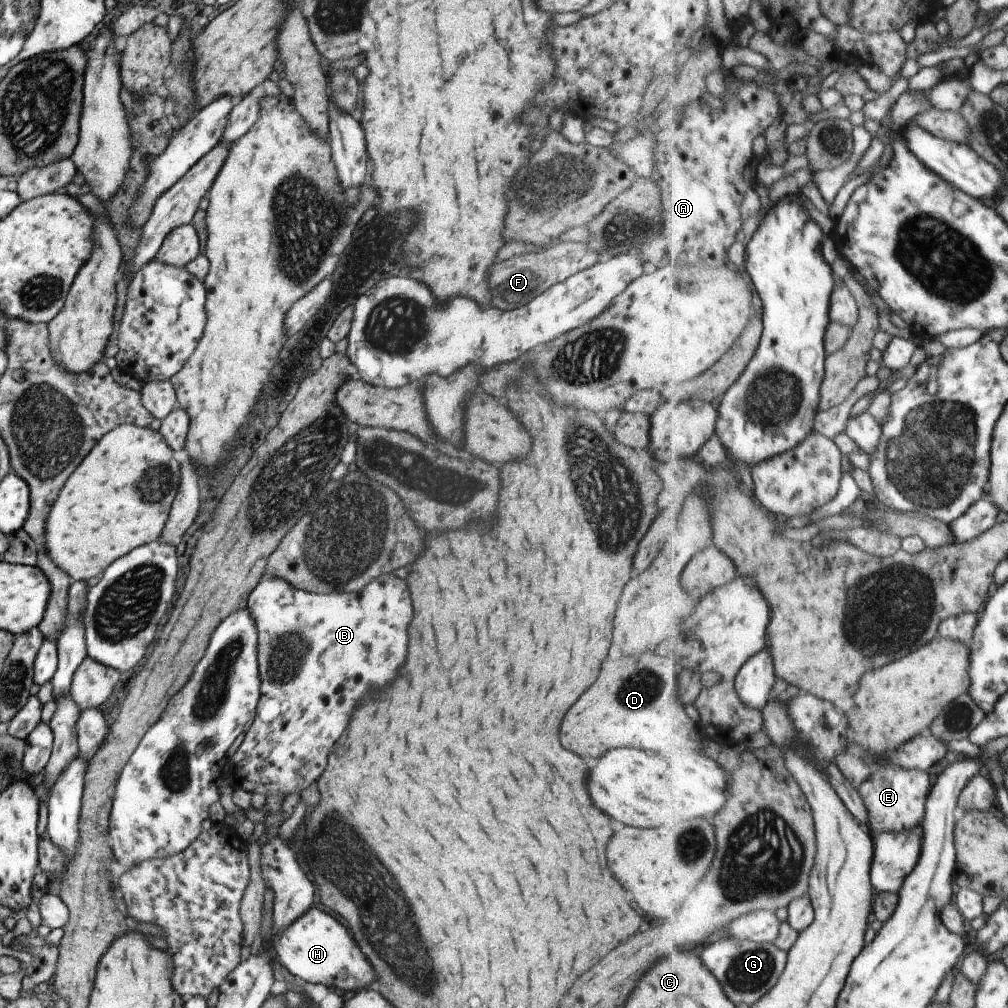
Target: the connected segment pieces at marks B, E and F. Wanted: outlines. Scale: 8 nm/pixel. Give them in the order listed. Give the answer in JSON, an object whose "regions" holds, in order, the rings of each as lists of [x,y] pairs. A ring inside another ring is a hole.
{"regions":[[[[265,573],[257,586],[252,589],[247,600],[247,611],[255,620],[257,632],[257,659],[261,678],[260,698],[257,706],[257,715],[252,726],[246,732],[242,744],[237,752],[231,757],[232,770],[227,779],[234,787],[240,788],[251,794],[267,795],[268,792],[282,794],[284,797],[292,792],[301,792],[312,782],[318,782],[322,772],[327,765],[327,756],[331,751],[332,745],[342,736],[344,729],[348,726],[348,718],[356,706],[356,700],[360,700],[368,690],[370,682],[372,688],[386,688],[396,678],[396,672],[400,664],[406,658],[406,644],[408,644],[408,624],[412,620],[412,600],[410,592],[404,580],[384,574],[374,579],[357,593],[333,592],[330,594],[309,593],[308,591],[294,588],[287,580]]],[[[896,764],[882,766],[859,789],[869,812],[869,822],[876,832],[898,832],[918,829],[926,816],[926,802],[930,798],[932,778],[922,769],[905,769]]],[[[560,242],[538,254],[512,256],[510,260],[496,262],[488,268],[488,288],[492,294],[492,304],[500,310],[511,311],[517,306],[529,303],[535,296],[542,294],[556,283],[598,263],[598,253],[586,245]]]]}

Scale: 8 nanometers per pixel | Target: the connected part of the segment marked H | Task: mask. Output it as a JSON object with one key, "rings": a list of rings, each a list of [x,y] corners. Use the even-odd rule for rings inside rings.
{"rings":[[[311,908],[295,920],[284,932],[272,939],[277,958],[282,966],[300,983],[320,982],[324,986],[340,990],[360,990],[376,982],[376,972],[368,958],[360,952],[356,940],[352,940],[348,928],[338,924],[330,914]]]}

